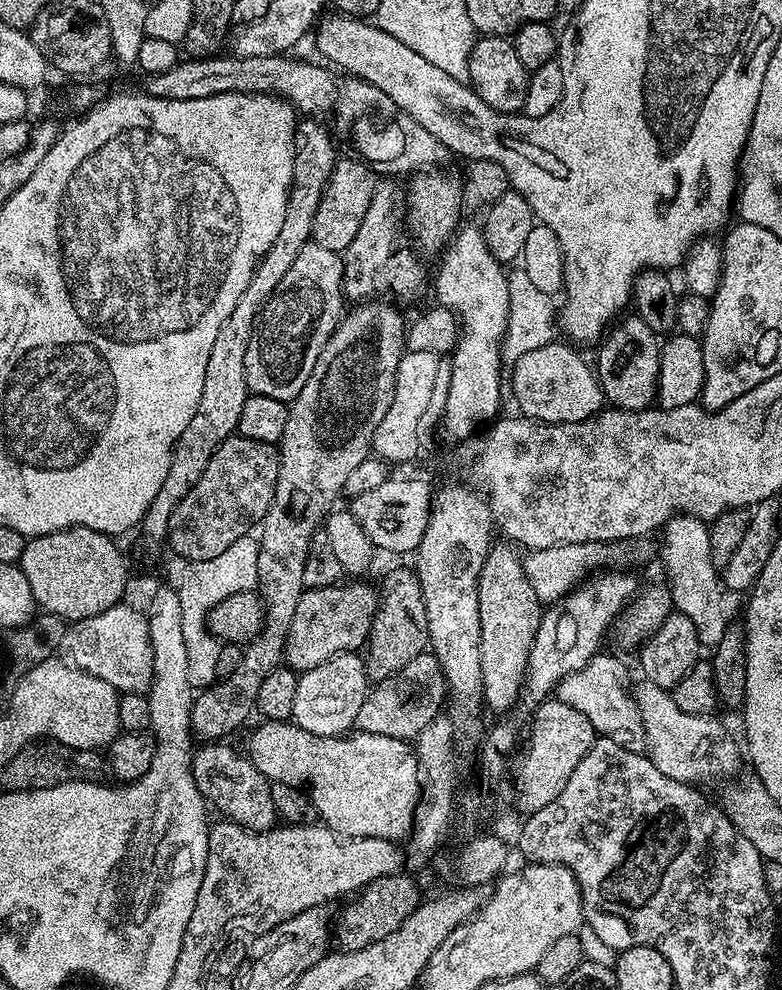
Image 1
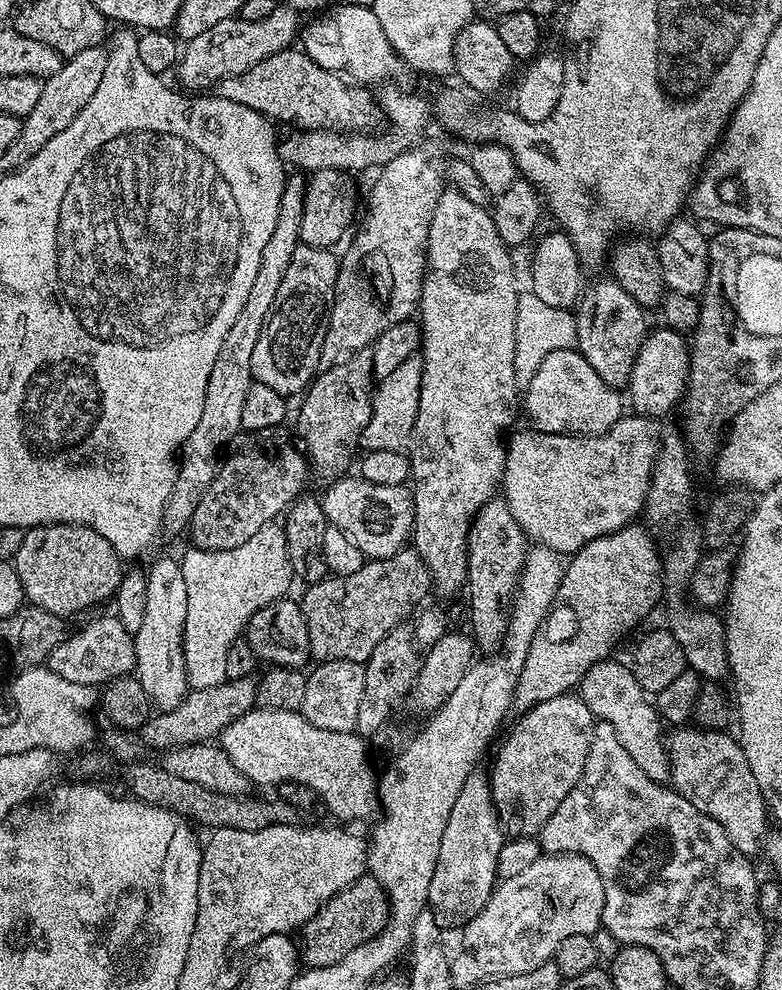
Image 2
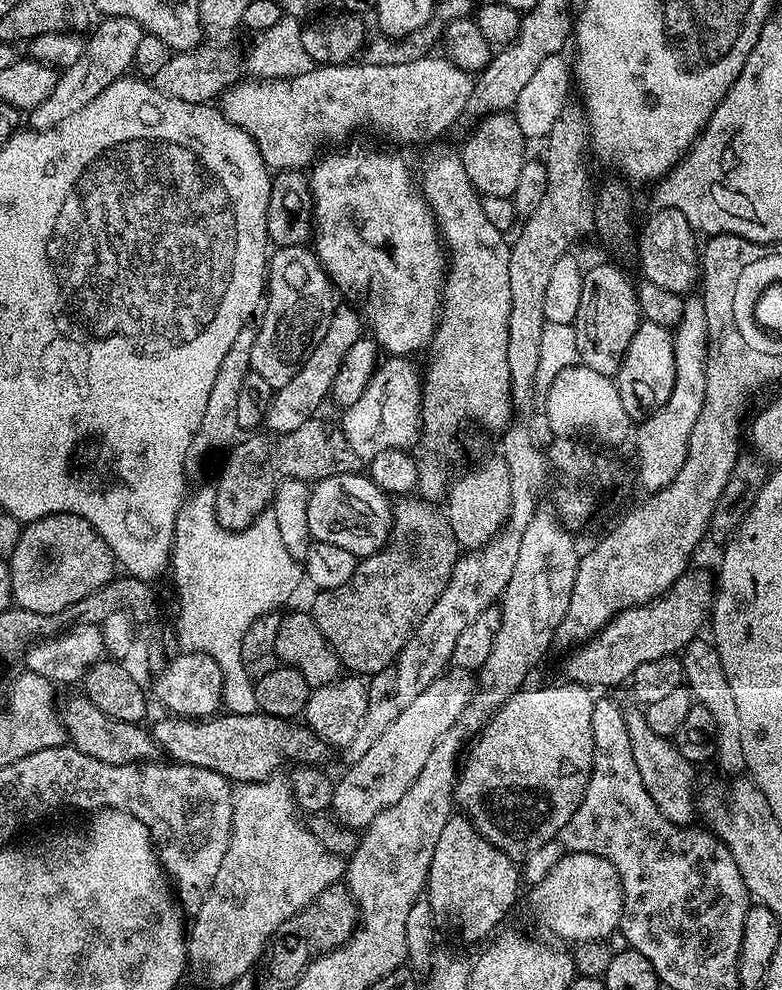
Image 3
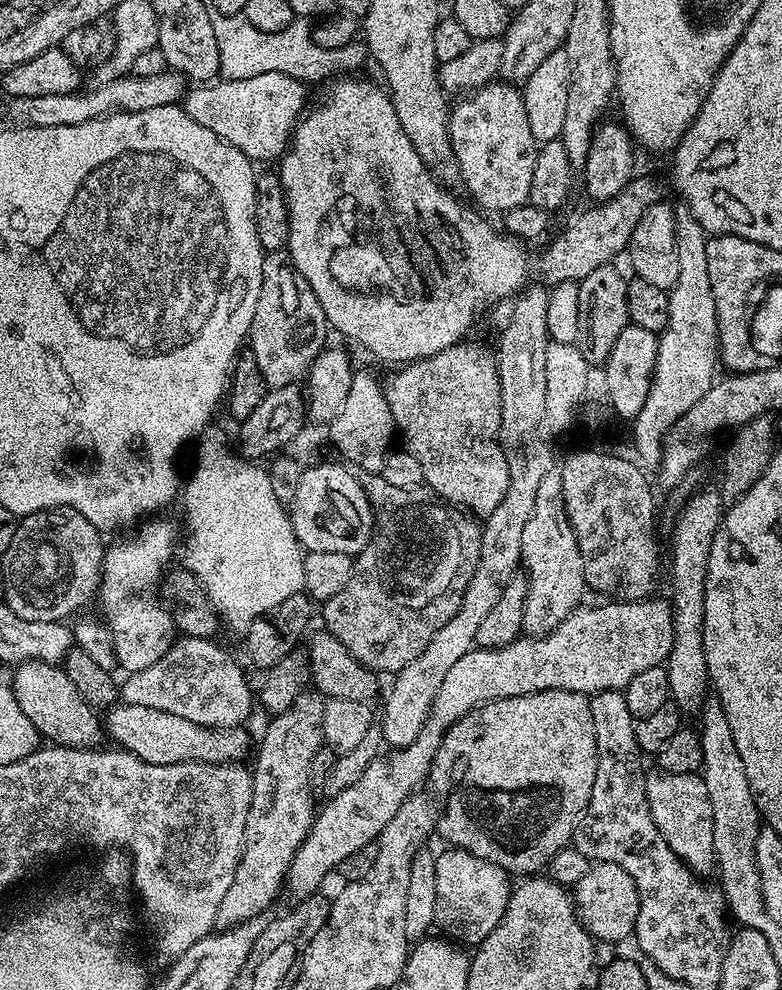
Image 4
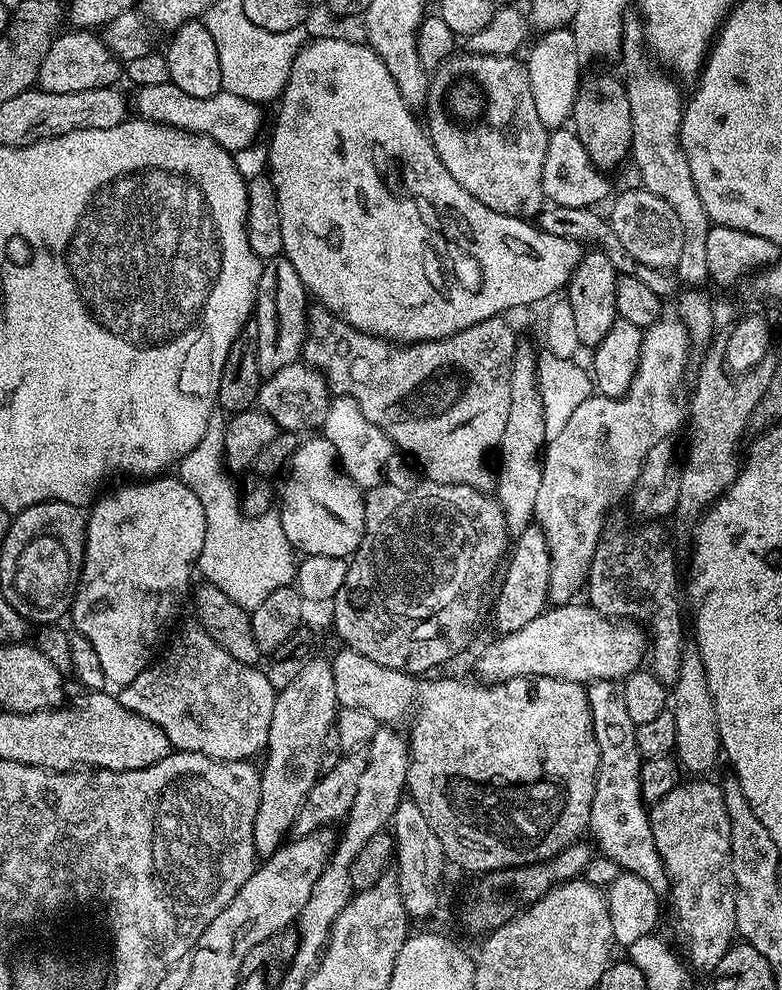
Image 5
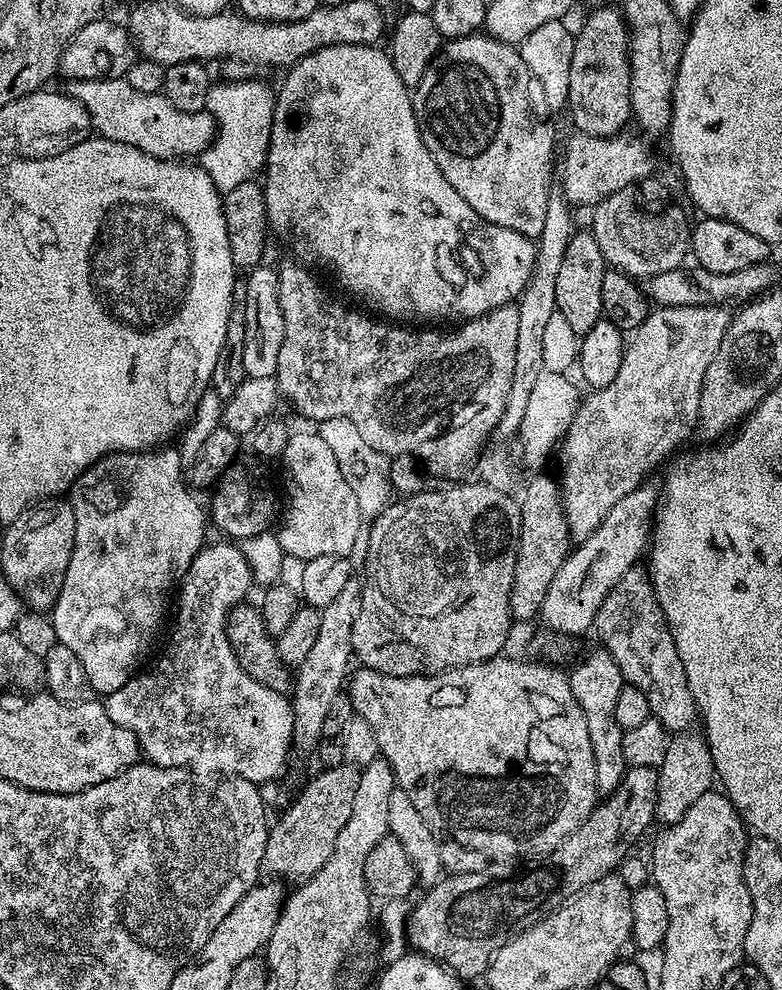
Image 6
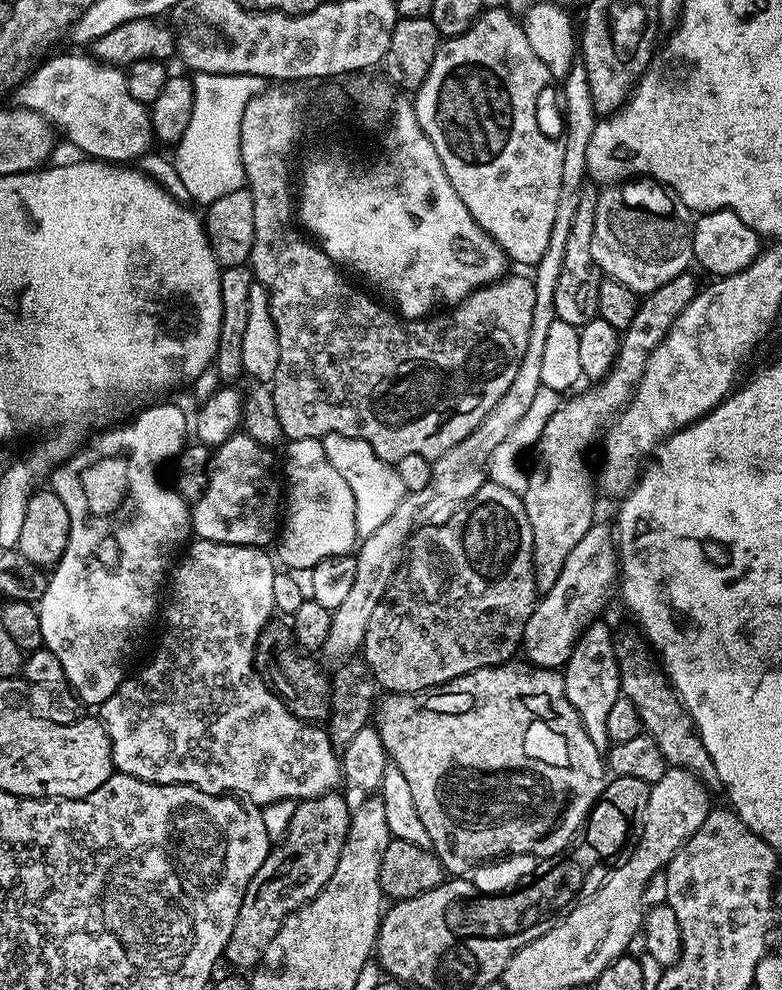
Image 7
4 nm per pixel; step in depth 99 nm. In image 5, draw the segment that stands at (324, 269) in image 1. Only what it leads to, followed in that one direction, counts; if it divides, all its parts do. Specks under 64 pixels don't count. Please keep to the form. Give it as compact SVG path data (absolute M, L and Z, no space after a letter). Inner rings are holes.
M283 254L263 261L254 305L256 353L261 373L274 373L301 359L304 334L308 331L309 307L304 283L298 278L298 270L294 270L292 263Z

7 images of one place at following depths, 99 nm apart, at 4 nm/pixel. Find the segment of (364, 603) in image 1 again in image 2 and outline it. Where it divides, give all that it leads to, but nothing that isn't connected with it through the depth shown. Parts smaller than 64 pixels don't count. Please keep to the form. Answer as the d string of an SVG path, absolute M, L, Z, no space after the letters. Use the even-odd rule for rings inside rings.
M405 546L384 560L369 559L358 570L354 570L354 574L349 576L329 575L303 590L305 592L302 607L310 634L312 656L320 662L349 660L365 665L368 663L370 654L374 654L378 642L382 642L382 638L386 638L390 634L390 630L394 630L397 624L408 618L404 616L410 615L409 617L411 617L417 611L416 603L426 599L428 592L433 591L433 586L430 570L424 565L424 560L419 552L415 547Z

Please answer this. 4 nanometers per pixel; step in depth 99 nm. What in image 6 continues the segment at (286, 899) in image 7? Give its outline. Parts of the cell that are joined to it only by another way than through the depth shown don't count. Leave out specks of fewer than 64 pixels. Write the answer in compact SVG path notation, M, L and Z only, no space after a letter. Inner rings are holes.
M347 762L333 768L320 770L320 773L297 794L296 801L281 814L280 821L277 824L275 821L269 827L262 865L263 871L265 873L273 872L276 875L273 877L284 882L293 880L293 885L296 886L303 884L314 874L318 874L318 870L322 870L322 866L326 866L330 854L334 854L334 842L338 842L338 833L341 832L342 826L346 826L346 822L350 818L350 810L354 806L354 793L358 790L359 777L360 768Z

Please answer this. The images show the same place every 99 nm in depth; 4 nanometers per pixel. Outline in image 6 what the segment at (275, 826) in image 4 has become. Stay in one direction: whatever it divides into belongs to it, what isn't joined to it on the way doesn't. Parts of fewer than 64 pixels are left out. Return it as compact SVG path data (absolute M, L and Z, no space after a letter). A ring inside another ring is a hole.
M353 578L342 586L342 594L330 602L330 606L322 609L322 627L318 630L318 638L314 638L314 647L310 654L306 654L306 662L302 662L294 672L294 689L290 694L294 730L292 738L297 749L315 749L320 741L322 722L326 722L326 714L330 711L330 702L341 695L346 681L350 676L348 663L353 663L352 655L352 627L354 618L360 609L359 579Z

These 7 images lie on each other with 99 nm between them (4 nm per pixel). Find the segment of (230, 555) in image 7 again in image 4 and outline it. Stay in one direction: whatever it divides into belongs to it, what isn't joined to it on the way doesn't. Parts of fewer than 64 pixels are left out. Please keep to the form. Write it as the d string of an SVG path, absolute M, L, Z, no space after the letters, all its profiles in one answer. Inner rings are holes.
M181 635L172 649L154 666L146 666L146 670L138 670L127 677L128 681L118 688L123 703L134 706L150 706L150 710L166 710L166 714L178 714L178 718L186 718L186 722L196 722L198 726L207 728L238 728L249 719L254 709L254 688L248 685L240 664L224 648L216 645L217 641L203 636Z

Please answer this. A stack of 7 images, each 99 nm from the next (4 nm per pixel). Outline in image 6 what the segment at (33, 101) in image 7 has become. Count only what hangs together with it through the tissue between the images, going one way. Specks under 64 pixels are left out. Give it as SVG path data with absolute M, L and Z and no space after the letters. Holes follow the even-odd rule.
M127 79L73 80L67 86L67 95L86 106L93 129L103 139L129 144L160 160L199 157L216 137L216 119L211 112L203 110L188 113L180 110L163 92L142 94L139 90L134 90Z

